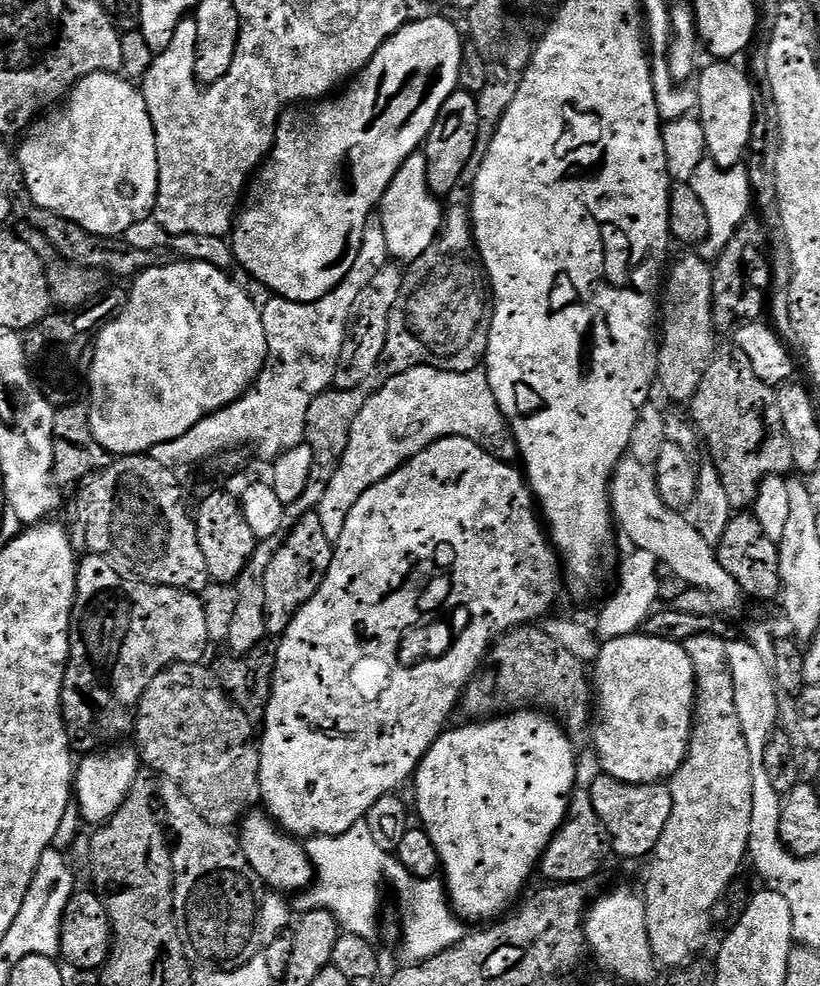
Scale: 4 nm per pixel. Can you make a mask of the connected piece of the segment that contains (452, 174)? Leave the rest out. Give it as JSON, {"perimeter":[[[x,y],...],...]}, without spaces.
{"perimeter":[[[457,90],[450,94],[441,112],[422,145],[422,151],[428,167],[430,190],[438,198],[447,198],[464,176],[467,164],[478,152],[476,143],[479,140],[479,116],[476,96],[473,93]]]}

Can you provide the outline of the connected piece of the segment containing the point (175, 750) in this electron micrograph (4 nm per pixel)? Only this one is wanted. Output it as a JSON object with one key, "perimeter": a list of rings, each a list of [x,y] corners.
{"perimeter":[[[203,663],[171,664],[156,675],[154,682],[146,686],[140,705],[136,708],[134,744],[141,761],[165,781],[173,780],[176,783],[173,785],[179,792],[186,794],[190,802],[194,802],[194,810],[198,810],[206,822],[231,829],[243,821],[260,795],[258,732],[252,729],[255,728],[253,720],[228,697],[216,679],[215,671],[211,667],[204,667]]]}

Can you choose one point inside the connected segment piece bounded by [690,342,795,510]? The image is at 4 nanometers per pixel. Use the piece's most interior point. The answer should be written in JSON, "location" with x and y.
{"location":[736,415]}

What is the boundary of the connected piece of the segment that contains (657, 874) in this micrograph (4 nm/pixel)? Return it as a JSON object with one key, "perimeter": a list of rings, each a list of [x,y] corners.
{"perimeter":[[[686,640],[683,643],[684,649],[690,654],[690,662],[694,662],[694,674],[696,675],[696,710],[692,721],[692,741],[688,744],[688,753],[678,766],[678,770],[670,777],[670,787],[672,790],[672,809],[670,810],[670,822],[666,822],[666,827],[662,832],[658,845],[649,861],[650,868],[646,878],[646,886],[642,888],[644,905],[646,906],[646,926],[647,937],[650,938],[651,952],[654,954],[657,963],[661,966],[668,966],[670,970],[676,970],[689,964],[696,957],[699,957],[709,938],[712,930],[712,916],[710,912],[723,896],[732,880],[735,878],[743,860],[747,859],[749,838],[750,838],[750,818],[754,814],[754,774],[752,773],[752,755],[750,746],[746,746],[746,738],[742,734],[742,720],[738,718],[738,706],[734,702],[734,678],[730,674],[728,665],[728,645],[724,642],[711,644],[700,640]]]}

